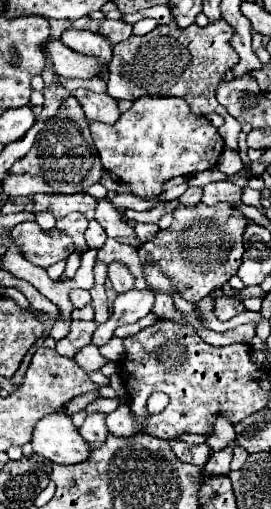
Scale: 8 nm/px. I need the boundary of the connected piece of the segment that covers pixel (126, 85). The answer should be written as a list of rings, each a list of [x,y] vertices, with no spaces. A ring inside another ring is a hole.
[[[172,18],[170,24],[156,26],[152,32],[148,32],[144,36],[132,34],[128,40],[120,42],[120,46],[114,46],[114,50],[112,50],[112,64],[108,64],[108,94],[116,100],[122,100],[122,98],[136,100],[146,94],[148,96],[178,96],[178,98],[184,98],[188,102],[188,106],[194,110],[194,114],[198,114],[198,116],[208,114],[208,112],[218,112],[226,120],[219,133],[224,138],[226,146],[238,152],[238,134],[240,134],[242,126],[228,114],[228,110],[224,106],[220,106],[214,100],[216,82],[220,82],[224,78],[224,72],[238,62],[238,54],[230,46],[232,34],[234,34],[234,28],[228,22],[224,22],[224,18],[214,20],[204,28],[198,24],[192,24],[184,30],[180,30],[180,26],[176,26],[176,20]]]

